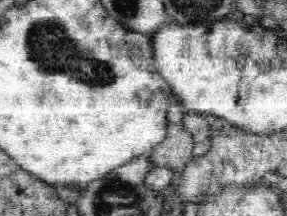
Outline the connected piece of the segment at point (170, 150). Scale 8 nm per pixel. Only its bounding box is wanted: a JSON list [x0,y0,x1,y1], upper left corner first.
[152,124,194,168]

